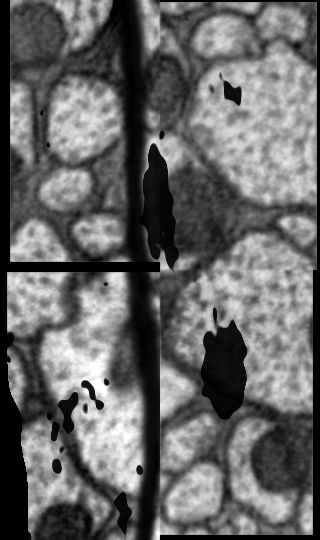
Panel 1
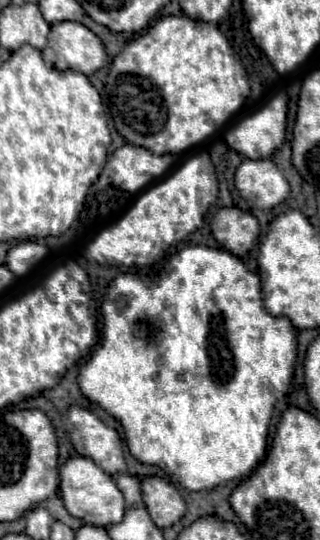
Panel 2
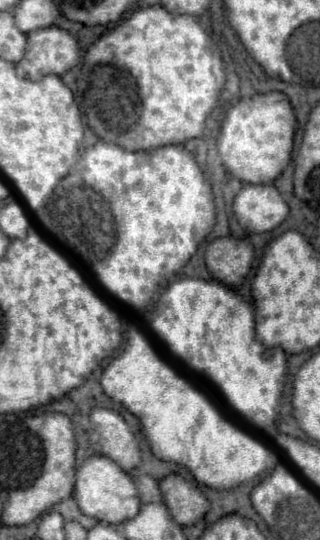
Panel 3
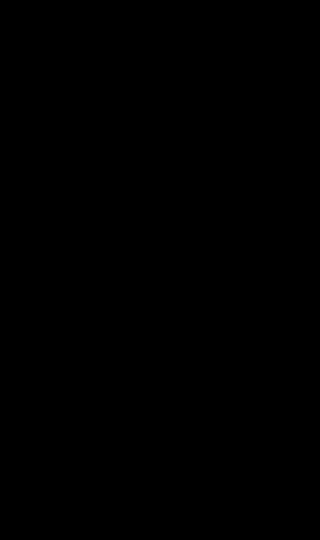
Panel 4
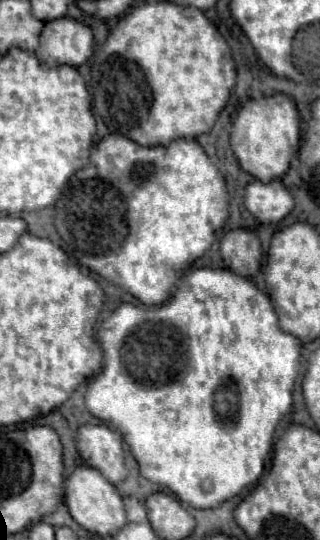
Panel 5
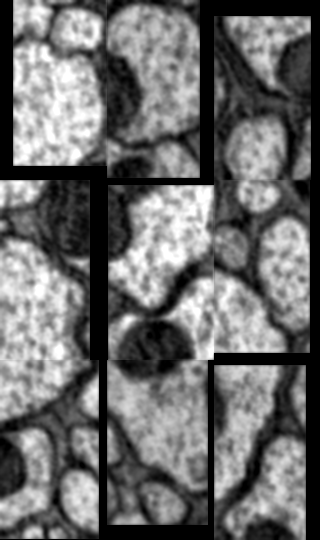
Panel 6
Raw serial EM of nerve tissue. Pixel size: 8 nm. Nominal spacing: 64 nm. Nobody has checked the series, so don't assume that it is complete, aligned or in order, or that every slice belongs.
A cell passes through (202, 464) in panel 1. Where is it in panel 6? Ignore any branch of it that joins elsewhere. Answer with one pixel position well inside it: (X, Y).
(89, 506)

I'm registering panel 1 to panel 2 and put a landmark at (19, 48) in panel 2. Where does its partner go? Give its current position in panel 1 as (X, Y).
(287, 44)

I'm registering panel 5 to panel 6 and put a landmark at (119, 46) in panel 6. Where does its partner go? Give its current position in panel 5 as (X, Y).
(133, 48)

